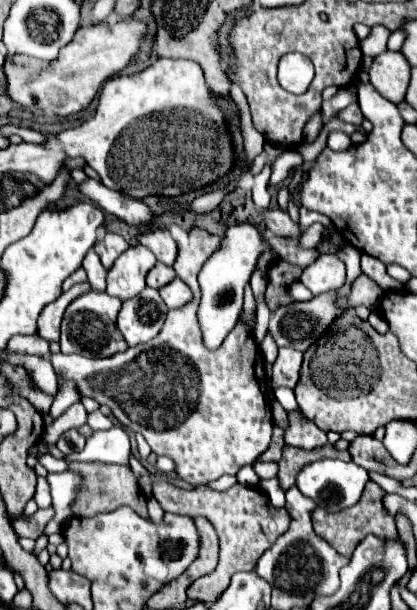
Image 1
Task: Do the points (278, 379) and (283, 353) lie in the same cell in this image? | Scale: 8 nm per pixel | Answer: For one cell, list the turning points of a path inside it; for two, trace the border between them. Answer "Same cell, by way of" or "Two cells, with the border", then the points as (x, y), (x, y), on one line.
Same cell, by way of (277, 373)

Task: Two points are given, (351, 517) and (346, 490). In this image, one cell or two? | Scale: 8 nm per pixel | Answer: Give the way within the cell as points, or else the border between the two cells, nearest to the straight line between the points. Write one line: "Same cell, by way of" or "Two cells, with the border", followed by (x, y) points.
Two cells, with the border (317, 507), (334, 513), (354, 506), (363, 496), (363, 489), (369, 482), (369, 479)

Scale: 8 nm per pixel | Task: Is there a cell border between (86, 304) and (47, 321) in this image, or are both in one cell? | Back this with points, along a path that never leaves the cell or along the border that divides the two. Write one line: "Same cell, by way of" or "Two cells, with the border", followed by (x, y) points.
Two cells, with the border (59, 341), (66, 308), (70, 305), (70, 302), (73, 302), (91, 289)

